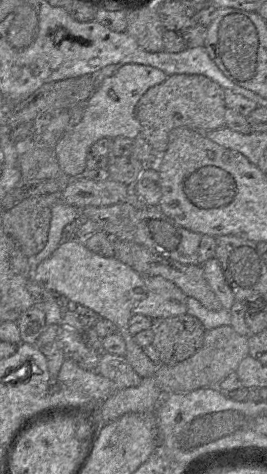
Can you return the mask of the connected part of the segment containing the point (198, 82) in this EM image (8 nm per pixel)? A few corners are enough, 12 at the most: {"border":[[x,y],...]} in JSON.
{"border":[[173,74],[136,105],[157,155],[169,133],[225,126],[224,88]]}

